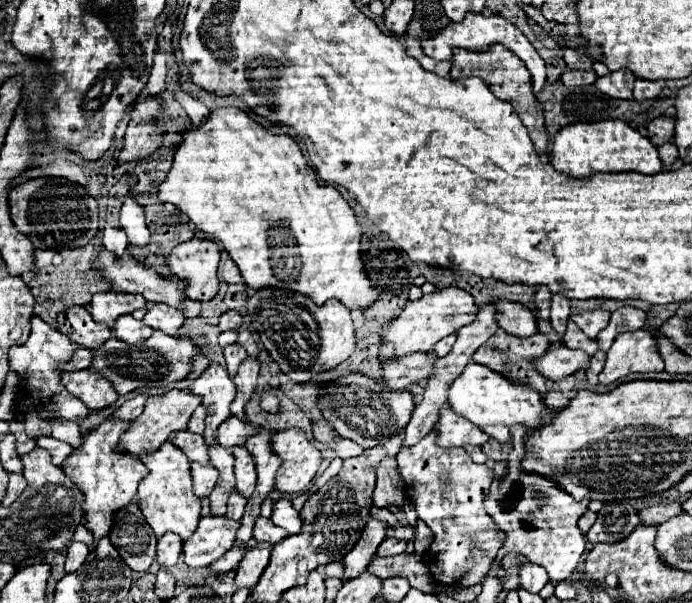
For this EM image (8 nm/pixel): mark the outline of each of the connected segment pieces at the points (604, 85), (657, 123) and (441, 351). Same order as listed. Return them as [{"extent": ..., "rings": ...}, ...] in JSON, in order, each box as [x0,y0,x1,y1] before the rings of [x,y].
[{"extent":[596,69,636,99],"rings":[[[618,69],[608,73],[606,77],[600,77],[596,81],[598,91],[612,99],[632,99],[632,89],[634,89],[636,77],[628,69]]]},{"extent":[648,117,674,147],"rings":[[[658,117],[658,119],[654,119],[654,121],[648,123],[648,139],[656,147],[672,141],[672,137],[674,137],[674,119],[670,119],[670,117]]]},{"extent":[434,333,456,357],"rings":[[[452,333],[452,335],[444,337],[444,339],[440,339],[440,341],[434,345],[434,353],[436,353],[438,357],[448,355],[450,349],[452,349],[452,345],[454,345],[454,341],[456,341],[456,333]]]}]

